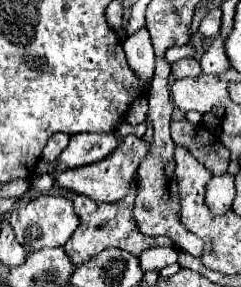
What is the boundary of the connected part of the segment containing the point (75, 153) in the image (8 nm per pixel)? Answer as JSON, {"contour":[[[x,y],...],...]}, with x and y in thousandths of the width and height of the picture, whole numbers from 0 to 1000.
{"contour":[[[324,467],[290,474],[282,509],[241,544],[232,571],[274,585],[324,585],[440,551],[490,509],[481,474],[456,467]]]}

